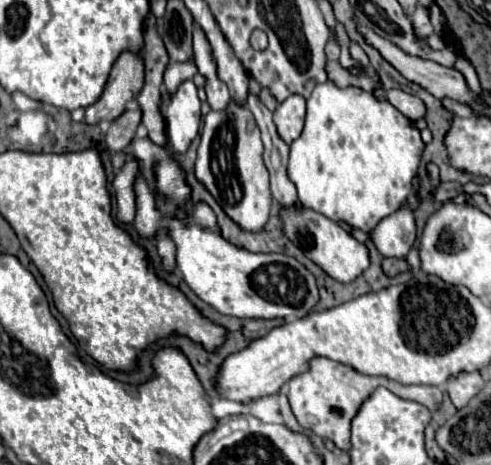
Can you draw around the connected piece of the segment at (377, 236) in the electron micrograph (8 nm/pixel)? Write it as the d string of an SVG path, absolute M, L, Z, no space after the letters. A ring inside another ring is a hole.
M401 207L393 215L385 217L371 235L375 247L383 257L405 259L415 243L415 219L409 207Z

